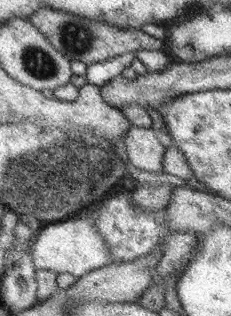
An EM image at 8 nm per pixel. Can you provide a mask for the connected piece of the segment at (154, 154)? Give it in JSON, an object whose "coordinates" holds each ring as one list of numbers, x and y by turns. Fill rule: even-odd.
{"coordinates":[[130,127,124,135,124,152,129,161,141,171,161,173,166,144,153,128]]}

